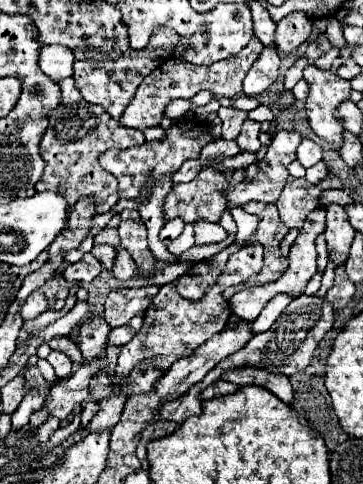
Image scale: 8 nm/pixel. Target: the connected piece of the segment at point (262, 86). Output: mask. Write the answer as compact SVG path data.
M265 48L243 80L243 94L259 96L277 80L277 76L279 76L279 56L275 50Z

